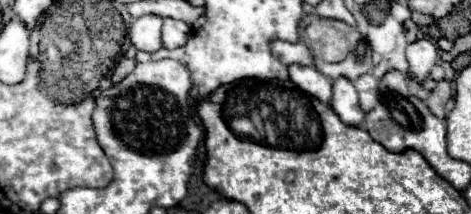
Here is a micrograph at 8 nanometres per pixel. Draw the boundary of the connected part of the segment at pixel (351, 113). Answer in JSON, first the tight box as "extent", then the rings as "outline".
{"extent":[332,77,366,127],"outline":[[[340,77],[334,81],[332,85],[332,91],[334,91],[334,97],[332,97],[332,109],[336,111],[336,115],[346,123],[346,125],[352,125],[352,127],[360,127],[364,123],[364,117],[366,113],[360,109],[360,103],[358,103],[358,93],[356,93],[356,87]]]}

